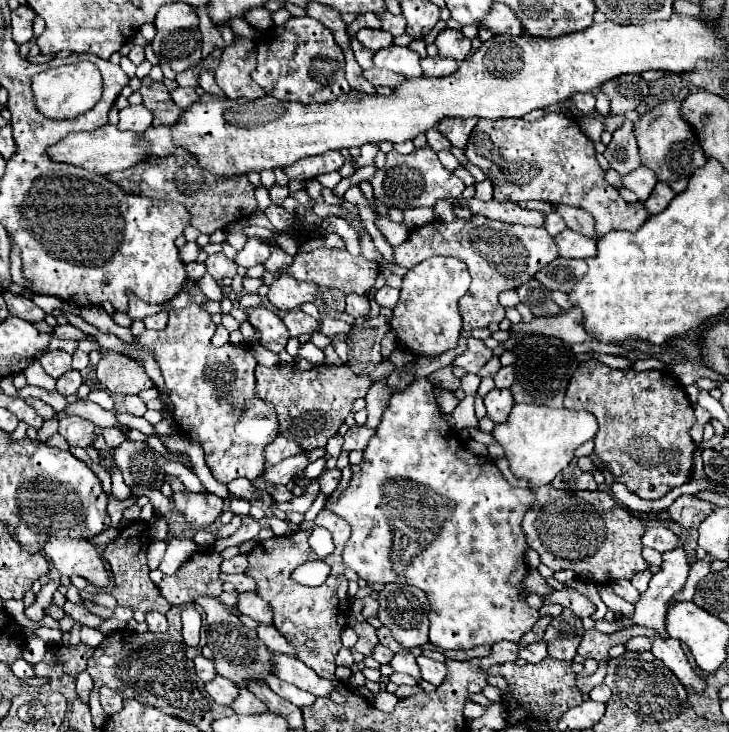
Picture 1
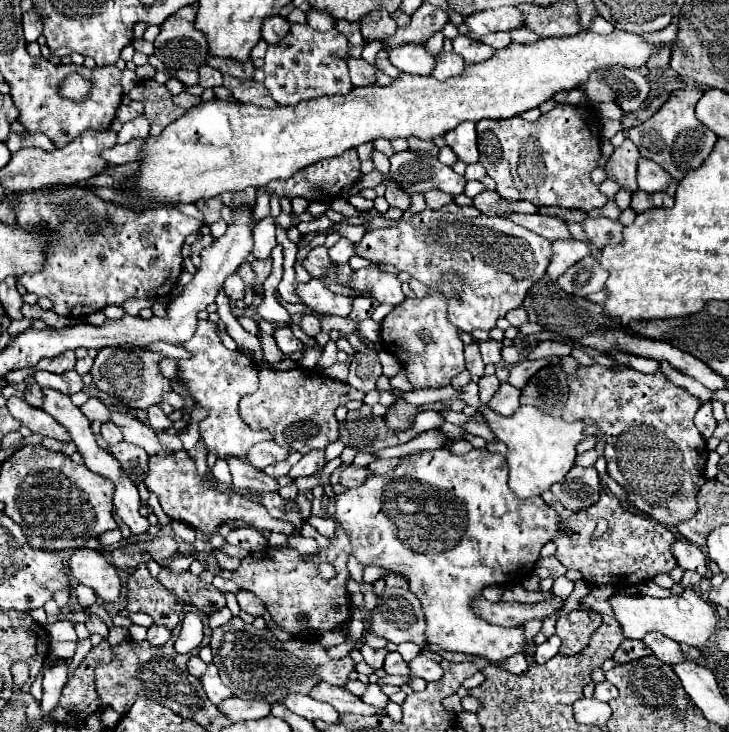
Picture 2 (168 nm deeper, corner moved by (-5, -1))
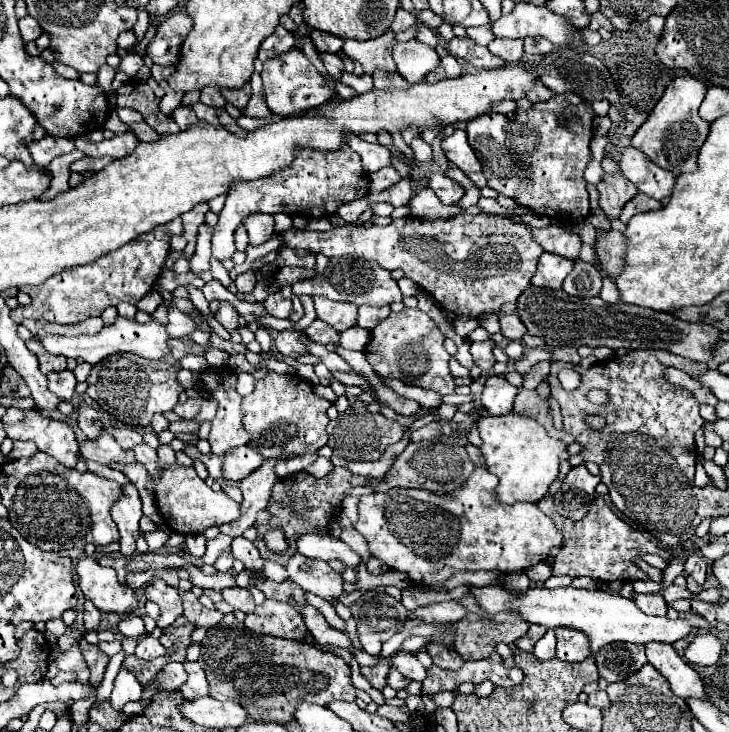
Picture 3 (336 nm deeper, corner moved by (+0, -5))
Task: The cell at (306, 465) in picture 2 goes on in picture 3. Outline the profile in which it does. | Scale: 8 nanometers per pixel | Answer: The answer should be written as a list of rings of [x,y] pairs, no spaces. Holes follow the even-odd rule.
[[[321,456],[315,460],[315,464],[311,464],[311,466],[307,468],[307,472],[313,474],[315,478],[323,478],[323,476],[327,476],[331,470],[333,470],[331,460],[329,460],[329,458],[321,458]]]

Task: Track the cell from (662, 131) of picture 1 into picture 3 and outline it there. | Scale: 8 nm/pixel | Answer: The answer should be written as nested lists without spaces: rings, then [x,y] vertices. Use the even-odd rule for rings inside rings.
[[[677,76],[665,88],[665,94],[651,110],[649,118],[631,138],[631,144],[643,150],[657,166],[671,170],[673,174],[695,172],[697,170],[697,154],[709,134],[709,122],[699,116],[699,106],[705,98],[707,86],[693,76]]]

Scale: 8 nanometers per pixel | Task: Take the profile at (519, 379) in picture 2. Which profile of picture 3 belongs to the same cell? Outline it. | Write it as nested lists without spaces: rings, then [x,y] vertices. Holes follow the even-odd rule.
[[[539,362],[531,368],[531,372],[525,376],[525,382],[523,382],[523,388],[529,388],[529,390],[535,390],[549,374],[549,362]]]

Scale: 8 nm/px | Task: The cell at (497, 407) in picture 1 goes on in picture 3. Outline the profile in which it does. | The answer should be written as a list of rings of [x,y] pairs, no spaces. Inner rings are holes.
[[[489,376],[487,382],[483,384],[483,392],[481,392],[481,402],[483,406],[489,410],[489,414],[493,416],[501,416],[511,412],[513,408],[513,400],[517,396],[517,388],[513,384],[509,384],[503,376]]]

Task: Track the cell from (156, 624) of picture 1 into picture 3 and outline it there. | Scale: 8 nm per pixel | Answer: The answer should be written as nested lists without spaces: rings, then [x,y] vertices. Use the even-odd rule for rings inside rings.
[[[145,636],[145,638],[141,638],[139,640],[139,644],[137,644],[137,650],[135,650],[135,656],[137,658],[141,658],[141,660],[153,660],[153,658],[159,658],[159,656],[163,656],[165,654],[165,648],[159,644],[159,640],[157,638],[153,638],[153,636]]]

